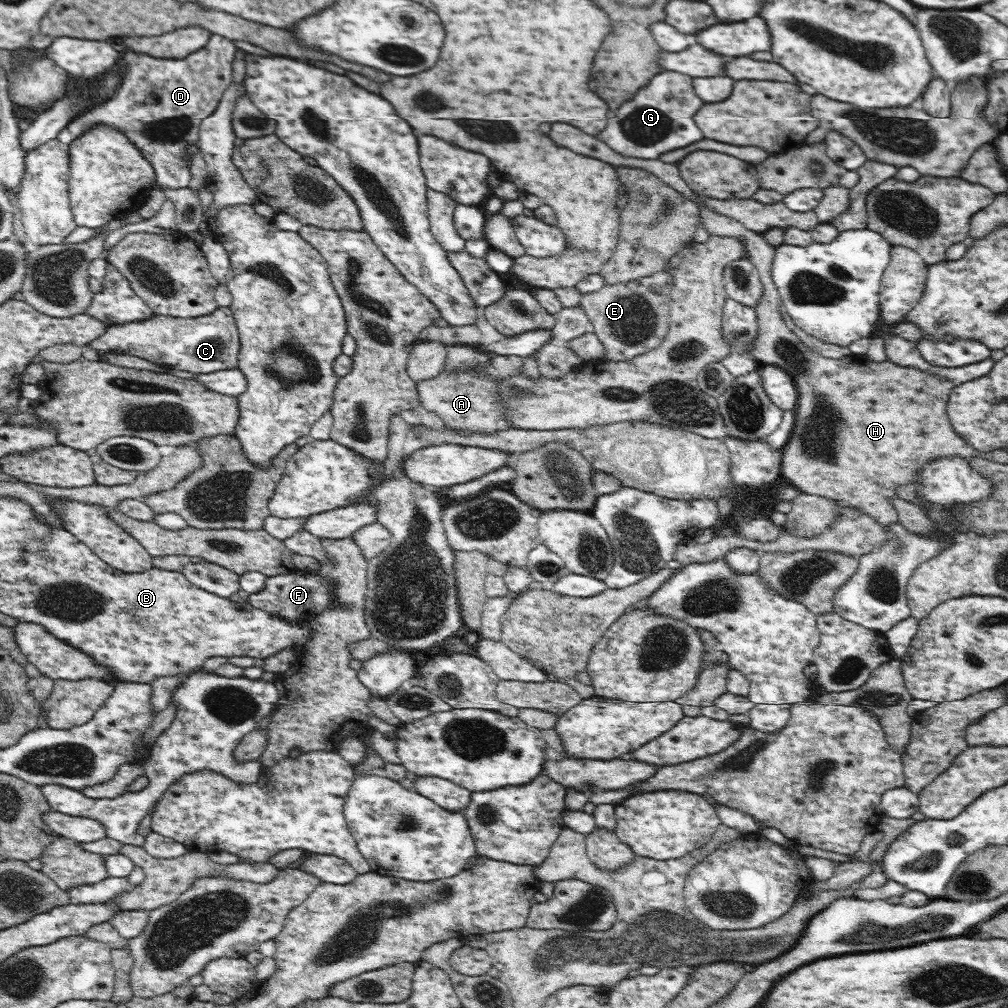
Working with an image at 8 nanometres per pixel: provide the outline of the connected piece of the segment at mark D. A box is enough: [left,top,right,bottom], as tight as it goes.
[56,34,238,189]

